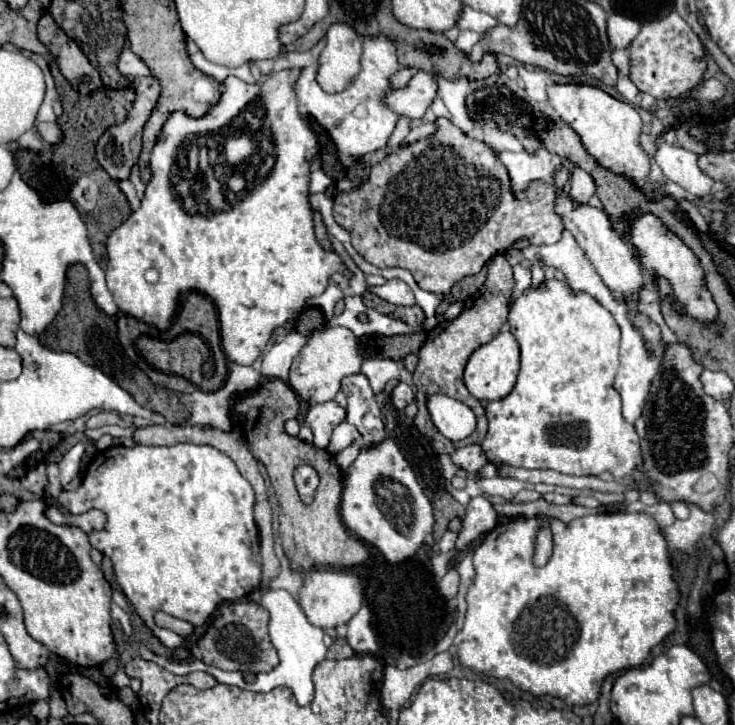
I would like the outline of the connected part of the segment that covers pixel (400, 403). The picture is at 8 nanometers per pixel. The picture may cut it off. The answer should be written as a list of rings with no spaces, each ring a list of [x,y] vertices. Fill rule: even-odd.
[[[400,382],[400,384],[394,388],[394,392],[392,392],[392,402],[394,402],[394,406],[396,406],[398,410],[404,410],[408,404],[414,402],[414,392],[412,392],[412,388],[410,388],[408,384]]]

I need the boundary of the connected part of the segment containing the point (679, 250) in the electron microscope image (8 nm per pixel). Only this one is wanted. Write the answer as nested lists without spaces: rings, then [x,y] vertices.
[[[642,214],[636,220],[632,220],[630,244],[640,250],[640,264],[644,268],[648,288],[656,284],[654,280],[658,276],[664,276],[672,284],[678,308],[682,308],[686,314],[690,314],[698,320],[706,320],[706,322],[710,322],[718,316],[716,304],[714,304],[714,300],[710,300],[710,294],[704,288],[704,276],[702,276],[702,268],[700,268],[696,256],[690,252],[690,248],[686,248],[686,244],[682,244],[682,240],[678,240],[678,236],[674,236],[670,230],[666,230],[654,214]]]

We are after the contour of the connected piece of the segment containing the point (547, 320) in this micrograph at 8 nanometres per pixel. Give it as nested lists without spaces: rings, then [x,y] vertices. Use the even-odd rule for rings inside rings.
[[[546,280],[542,288],[538,288],[538,290],[528,288],[528,290],[524,290],[522,296],[518,296],[514,300],[514,304],[510,306],[508,324],[510,324],[510,332],[514,334],[514,338],[520,344],[522,368],[520,368],[518,382],[516,382],[514,390],[508,396],[504,396],[500,402],[488,402],[486,404],[488,434],[482,442],[482,450],[488,456],[488,460],[490,462],[504,462],[504,464],[510,464],[510,466],[522,466],[522,468],[550,468],[550,470],[556,470],[556,472],[562,472],[562,474],[574,474],[574,476],[596,476],[596,474],[602,474],[602,472],[608,470],[616,478],[630,476],[632,480],[642,480],[642,476],[638,476],[638,460],[640,460],[638,434],[636,434],[632,424],[626,424],[626,420],[622,416],[620,396],[612,386],[616,370],[618,370],[620,332],[618,332],[618,324],[614,324],[614,318],[610,316],[610,312],[606,312],[606,308],[602,308],[592,296],[586,296],[584,292],[578,292],[578,294],[572,292],[570,286],[564,280]]]

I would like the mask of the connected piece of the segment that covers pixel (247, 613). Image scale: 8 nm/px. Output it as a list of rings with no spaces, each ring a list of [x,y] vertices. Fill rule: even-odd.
[[[250,600],[224,604],[218,610],[216,620],[208,628],[208,632],[192,646],[192,656],[202,660],[204,664],[216,666],[220,670],[236,670],[236,672],[270,672],[278,666],[278,652],[268,636],[268,612]]]

